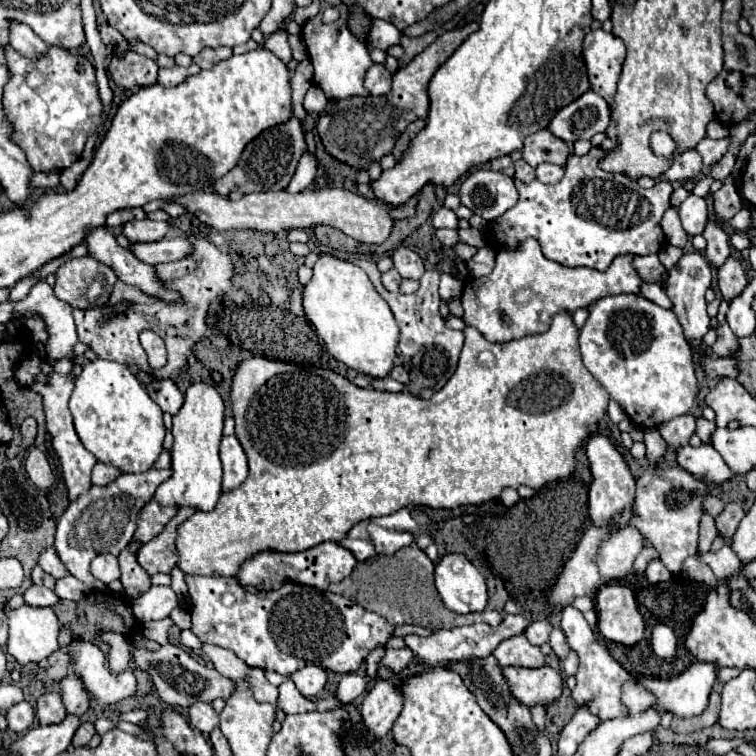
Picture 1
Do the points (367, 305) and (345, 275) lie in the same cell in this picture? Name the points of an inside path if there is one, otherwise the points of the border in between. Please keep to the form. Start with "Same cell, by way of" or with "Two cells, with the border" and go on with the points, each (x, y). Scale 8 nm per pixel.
Same cell, by way of (356, 289)

